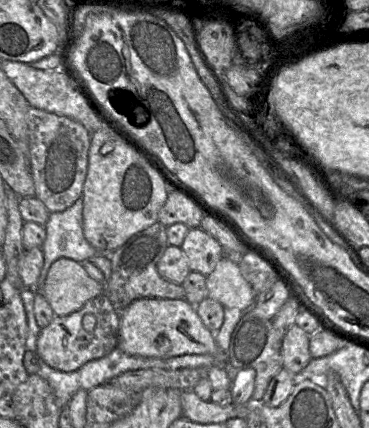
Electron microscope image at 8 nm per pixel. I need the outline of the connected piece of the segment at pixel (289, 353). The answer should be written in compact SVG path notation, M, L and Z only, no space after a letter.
M293 324L283 336L281 345L283 368L292 375L302 371L312 358L309 339L310 335L296 324Z

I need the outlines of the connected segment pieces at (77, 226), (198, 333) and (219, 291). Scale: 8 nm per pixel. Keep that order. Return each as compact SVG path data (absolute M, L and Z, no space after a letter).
M82 196L66 210L50 213L48 220L44 225L44 229L46 231L46 238L41 246L44 255L44 264L38 281L35 284L36 293L42 293L48 270L52 263L57 259L67 258L74 260L75 262L82 263L88 258L99 254L98 251L92 247L84 237Z
M141 298L120 312L117 348L129 355L167 359L187 354L209 354L221 358L231 381L236 372L215 341L215 334L202 322L195 306L186 299Z
M220 259L215 269L206 277L208 297L223 307L246 311L255 302L257 293L242 276L238 264Z

